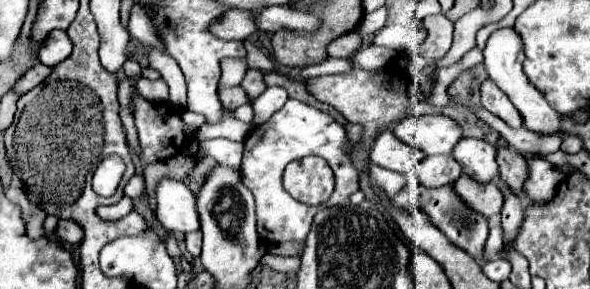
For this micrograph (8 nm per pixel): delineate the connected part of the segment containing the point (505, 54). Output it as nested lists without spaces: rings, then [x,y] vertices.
[[[514,28],[494,30],[484,48],[484,66],[486,66],[488,76],[498,84],[500,90],[504,90],[512,98],[512,104],[522,114],[528,130],[544,132],[544,134],[560,132],[562,116],[542,98],[542,94],[538,94],[538,90],[530,86],[530,82],[526,82],[526,74],[522,74],[522,62],[524,62],[524,44],[522,44],[520,34]]]

